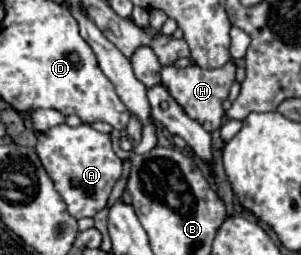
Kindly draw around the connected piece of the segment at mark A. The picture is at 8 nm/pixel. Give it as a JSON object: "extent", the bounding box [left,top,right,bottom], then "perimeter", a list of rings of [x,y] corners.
{"extent":[35,124,123,216],"perimeter":[[[59,124],[41,132],[35,148],[45,172],[53,180],[55,190],[59,192],[71,216],[95,216],[101,208],[107,206],[109,194],[123,172],[123,162],[113,152],[109,134],[97,132],[87,124],[81,124],[77,128]]]}

